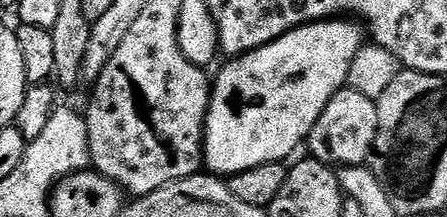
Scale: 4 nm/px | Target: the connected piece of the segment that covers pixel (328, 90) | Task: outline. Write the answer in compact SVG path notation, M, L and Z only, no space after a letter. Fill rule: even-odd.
M335 17L323 19L320 23L305 23L268 45L226 61L218 79L216 75L213 80L210 92L206 137L202 141L205 170L219 177L229 177L244 169L256 169L256 165L289 160L289 155L309 140L328 101L332 101L334 94L347 86L352 61L356 61L358 50L363 45L363 28L349 18Z

